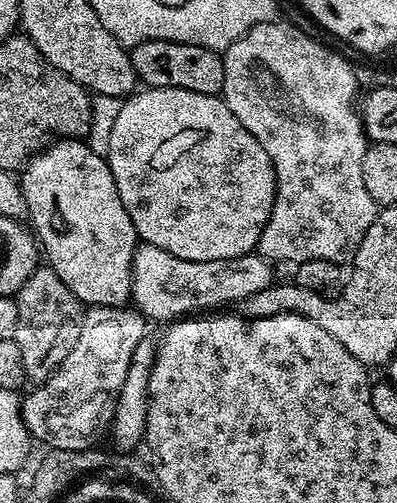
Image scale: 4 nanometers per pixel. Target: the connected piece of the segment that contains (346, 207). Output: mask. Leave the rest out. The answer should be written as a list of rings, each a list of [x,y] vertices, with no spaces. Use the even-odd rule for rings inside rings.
[[[263,21],[259,25],[255,25],[223,53],[223,89],[220,98],[224,99],[227,109],[231,109],[231,113],[235,113],[235,117],[239,117],[239,125],[243,125],[243,129],[247,129],[247,133],[251,133],[251,137],[255,137],[255,141],[259,141],[259,145],[263,145],[263,149],[267,149],[267,157],[271,157],[277,178],[277,196],[273,202],[271,217],[257,242],[257,251],[266,259],[276,261],[278,264],[281,262],[296,265],[308,259],[322,259],[344,264],[345,259],[352,260],[360,252],[363,237],[367,233],[367,229],[373,227],[379,210],[371,193],[367,193],[367,185],[363,185],[363,153],[367,146],[367,136],[361,125],[361,117],[357,108],[359,103],[357,75],[353,72],[352,65],[339,52],[324,47],[319,40],[312,39],[307,32],[300,31],[295,24],[281,22]]]

